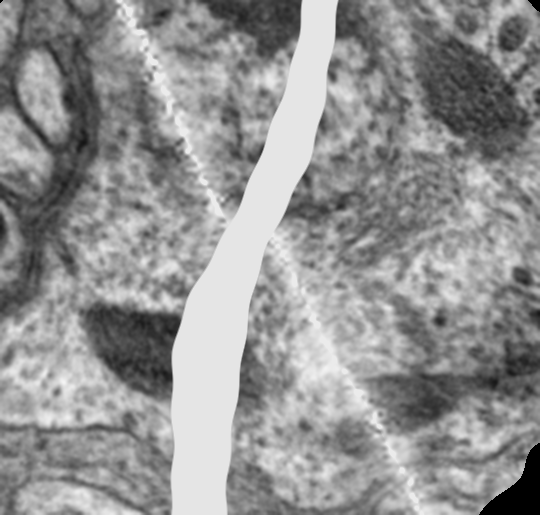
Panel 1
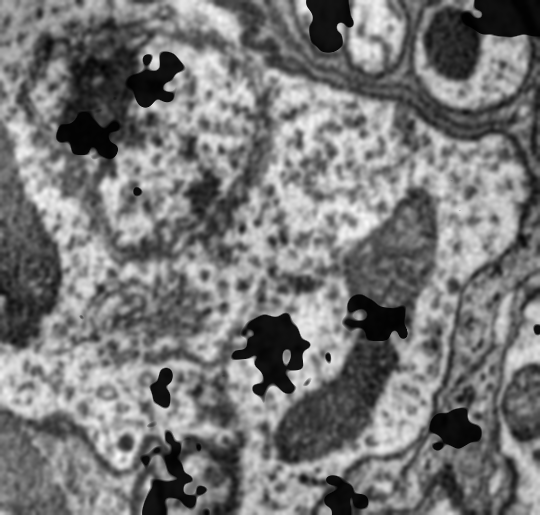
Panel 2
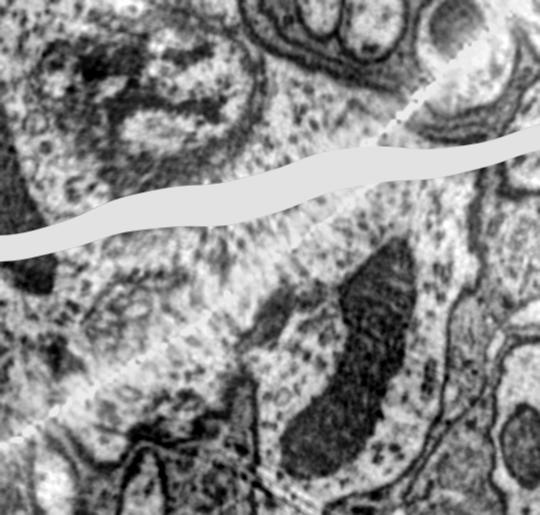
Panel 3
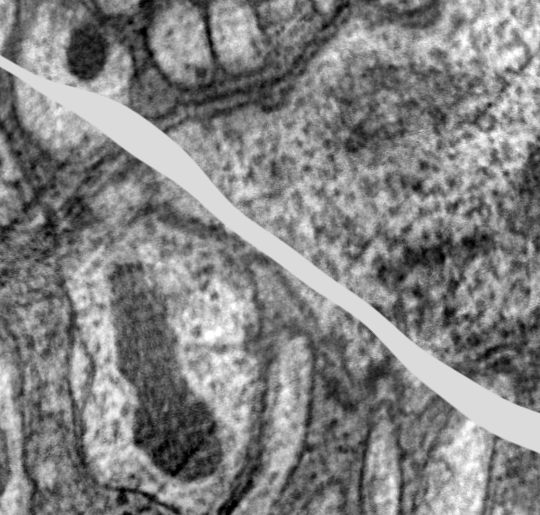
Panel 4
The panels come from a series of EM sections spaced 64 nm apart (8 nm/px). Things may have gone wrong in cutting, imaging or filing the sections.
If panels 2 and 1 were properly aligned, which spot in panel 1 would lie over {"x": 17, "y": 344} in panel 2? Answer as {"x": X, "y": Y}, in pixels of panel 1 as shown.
{"x": 504, "y": 131}

